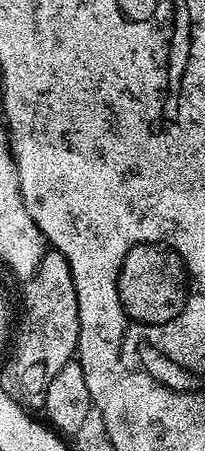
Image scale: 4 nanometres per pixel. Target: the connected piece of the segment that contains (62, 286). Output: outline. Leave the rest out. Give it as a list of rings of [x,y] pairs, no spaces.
[[[54,250],[44,251],[41,266],[22,285],[21,303],[28,308],[27,325],[19,348],[19,380],[31,396],[31,406],[42,401],[53,374],[61,371],[76,355],[79,347],[79,311],[77,310],[77,290],[73,286],[73,274],[65,254]]]

